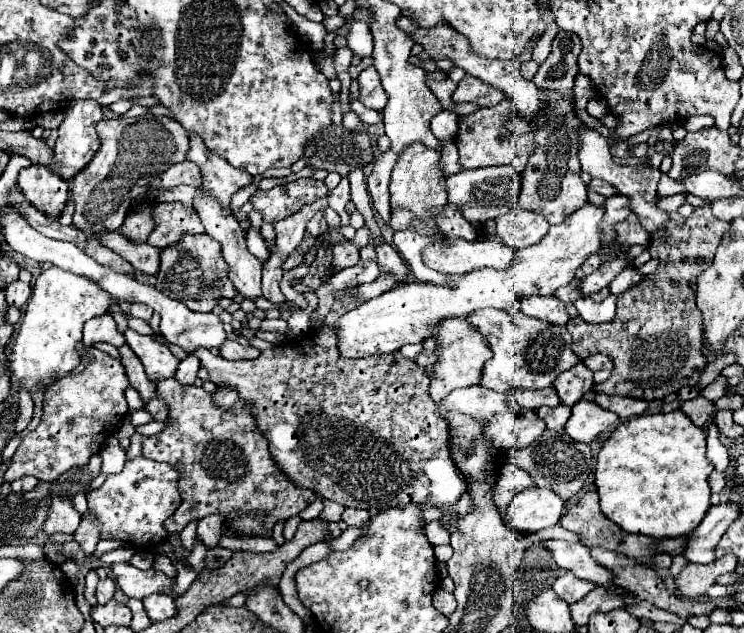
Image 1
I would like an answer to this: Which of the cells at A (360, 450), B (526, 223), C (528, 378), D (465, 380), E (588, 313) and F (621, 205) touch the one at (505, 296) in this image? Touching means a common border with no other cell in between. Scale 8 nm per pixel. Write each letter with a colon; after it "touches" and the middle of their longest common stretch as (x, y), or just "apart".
A: touches (356, 357)
B: touches (535, 242)
C: touches (487, 307)
D: touches (446, 319)
E: apart
F: touches (602, 217)

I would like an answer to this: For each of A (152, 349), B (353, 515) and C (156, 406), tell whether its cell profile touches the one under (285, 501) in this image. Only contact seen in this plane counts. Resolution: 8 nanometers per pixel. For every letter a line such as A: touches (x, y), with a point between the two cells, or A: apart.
A: touches (164, 378)
B: apart
C: touches (166, 404)

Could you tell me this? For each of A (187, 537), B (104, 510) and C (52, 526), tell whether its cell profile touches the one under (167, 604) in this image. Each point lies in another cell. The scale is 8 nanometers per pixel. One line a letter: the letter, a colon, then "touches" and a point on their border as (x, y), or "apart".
A: apart
B: apart
C: apart

